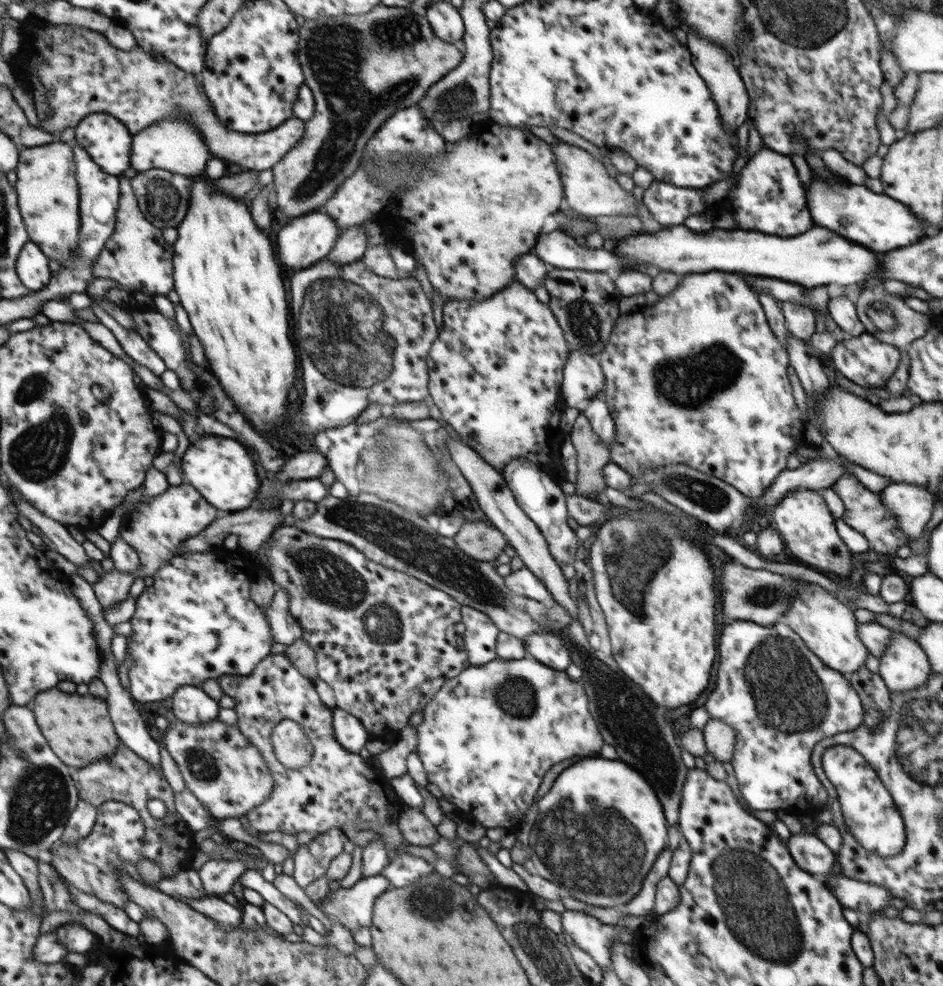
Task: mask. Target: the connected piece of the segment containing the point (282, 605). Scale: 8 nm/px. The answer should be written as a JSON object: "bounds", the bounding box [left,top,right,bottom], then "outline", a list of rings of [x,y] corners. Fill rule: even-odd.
{"bounds":[262,588,301,645],"outline":[[[279,588],[271,603],[262,609],[267,616],[270,634],[274,642],[291,645],[301,638],[301,628],[298,621],[290,615],[288,595]]]}

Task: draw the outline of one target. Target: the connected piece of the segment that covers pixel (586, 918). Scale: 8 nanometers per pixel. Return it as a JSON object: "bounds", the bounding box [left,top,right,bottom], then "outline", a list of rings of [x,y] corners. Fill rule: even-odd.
{"bounds":[560,909,632,970],"outline":[[[567,909],[560,913],[560,916],[563,932],[570,936],[574,945],[586,952],[588,956],[592,956],[602,970],[612,961],[610,941],[619,938],[628,943],[632,940],[632,935],[624,935],[616,931],[619,925],[604,924],[584,911]]]}

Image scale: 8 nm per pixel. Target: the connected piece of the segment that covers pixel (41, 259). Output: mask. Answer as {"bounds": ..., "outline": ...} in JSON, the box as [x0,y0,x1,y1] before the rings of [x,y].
{"bounds":[17,240,51,292],"outline":[[[29,240],[19,253],[17,273],[21,281],[33,292],[42,290],[51,279],[49,258],[40,250],[40,247]]]}

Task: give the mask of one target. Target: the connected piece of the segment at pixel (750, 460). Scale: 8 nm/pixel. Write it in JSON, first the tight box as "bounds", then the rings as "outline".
{"bounds":[596,270,806,498],"outline":[[[714,270],[686,274],[680,285],[678,284],[670,294],[657,297],[657,302],[653,305],[644,306],[631,314],[620,315],[612,328],[606,347],[596,358],[604,374],[605,387],[602,394],[615,422],[615,441],[610,446],[612,460],[631,478],[638,478],[648,468],[685,464],[732,484],[738,492],[748,497],[757,498],[776,480],[782,470],[787,469],[788,457],[804,443],[806,422],[802,419],[788,378],[789,353],[782,349],[780,339],[776,339],[776,335],[772,333],[759,296],[746,283],[742,273]]]}

